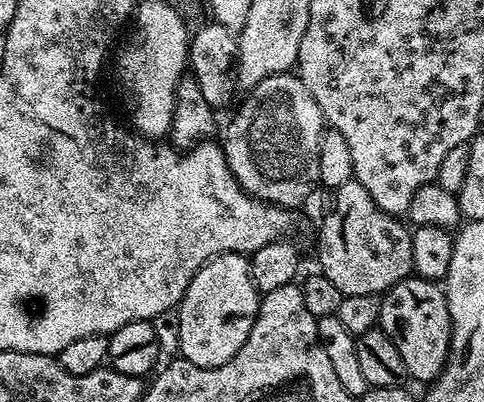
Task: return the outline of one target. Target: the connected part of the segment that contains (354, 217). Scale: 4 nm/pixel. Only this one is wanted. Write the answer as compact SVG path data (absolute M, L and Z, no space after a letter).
M354 179L342 183L342 187L334 191L333 197L336 198L332 201L332 210L325 215L320 225L319 272L330 279L330 283L334 283L334 287L338 287L338 291L342 291L345 297L387 293L393 285L413 272L412 234L409 226L399 216L381 211L378 203L370 199L370 191L366 191L366 187Z

